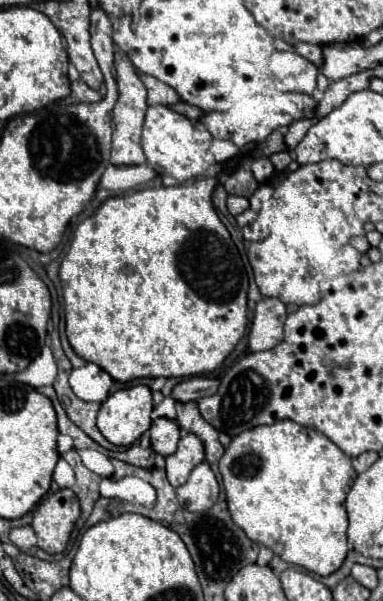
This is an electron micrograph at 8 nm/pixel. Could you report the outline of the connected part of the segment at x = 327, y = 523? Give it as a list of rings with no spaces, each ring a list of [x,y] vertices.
[[[293,420],[245,430],[231,440],[219,460],[219,470],[229,514],[249,540],[319,576],[341,568],[349,552],[345,496],[357,472],[349,456],[325,434]]]

